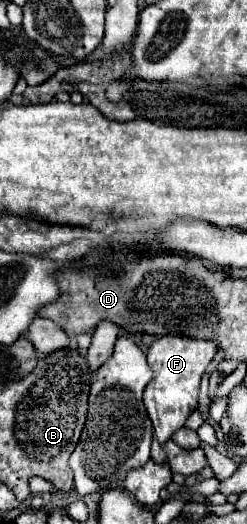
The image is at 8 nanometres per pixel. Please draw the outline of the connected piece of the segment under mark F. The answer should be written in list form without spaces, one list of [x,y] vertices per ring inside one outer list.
[[[175,334],[159,336],[149,346],[147,362],[153,368],[153,378],[145,388],[143,402],[153,422],[155,438],[159,440],[159,444],[165,444],[173,436],[173,432],[185,424],[189,412],[197,408],[201,376],[215,354],[217,354],[215,340],[195,340],[191,336],[175,336]]]

